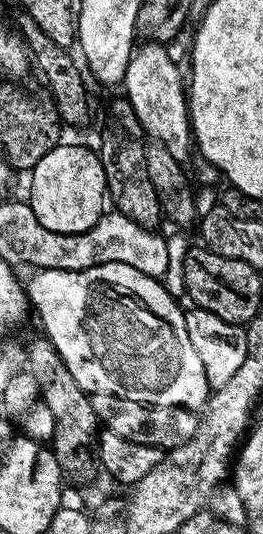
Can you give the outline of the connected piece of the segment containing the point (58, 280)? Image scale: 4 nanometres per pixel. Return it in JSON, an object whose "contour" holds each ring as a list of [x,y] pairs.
{"contour":[[[108,262],[79,272],[44,268],[33,273],[28,283],[30,307],[42,319],[41,331],[56,346],[64,366],[68,366],[76,386],[88,393],[103,392],[132,398],[145,404],[205,408],[211,386],[192,346],[186,329],[186,312],[178,309],[161,279],[140,274],[124,262]]]}

